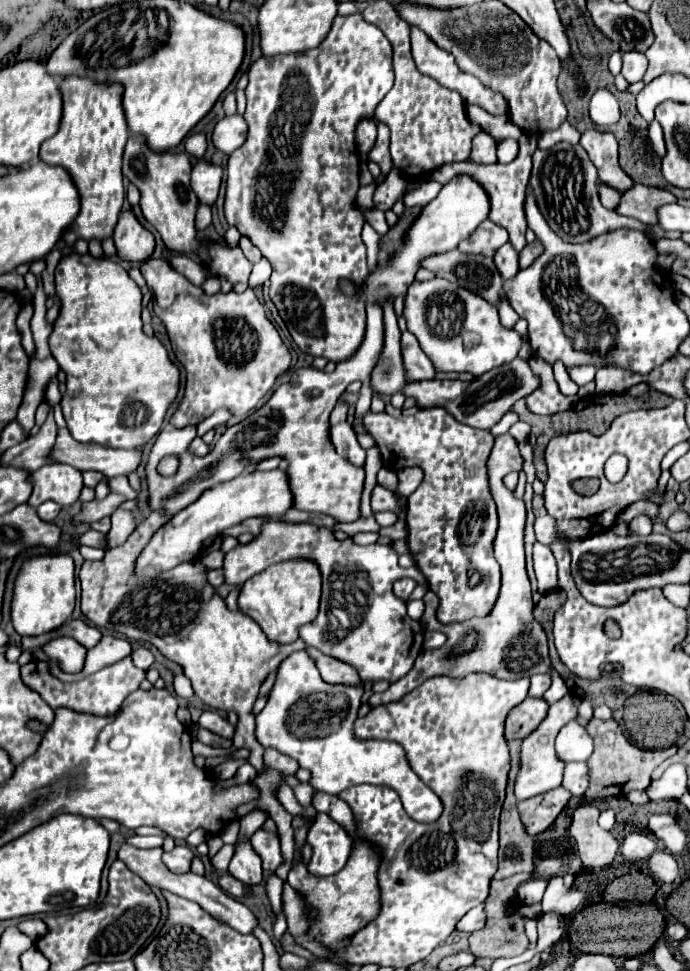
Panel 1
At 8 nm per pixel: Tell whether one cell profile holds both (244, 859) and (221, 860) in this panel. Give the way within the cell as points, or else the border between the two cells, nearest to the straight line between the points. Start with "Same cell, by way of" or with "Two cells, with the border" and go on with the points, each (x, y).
Two cells, with the border (228, 871), (229, 864), (231, 863), (231, 860), (234, 856), (234, 846)

